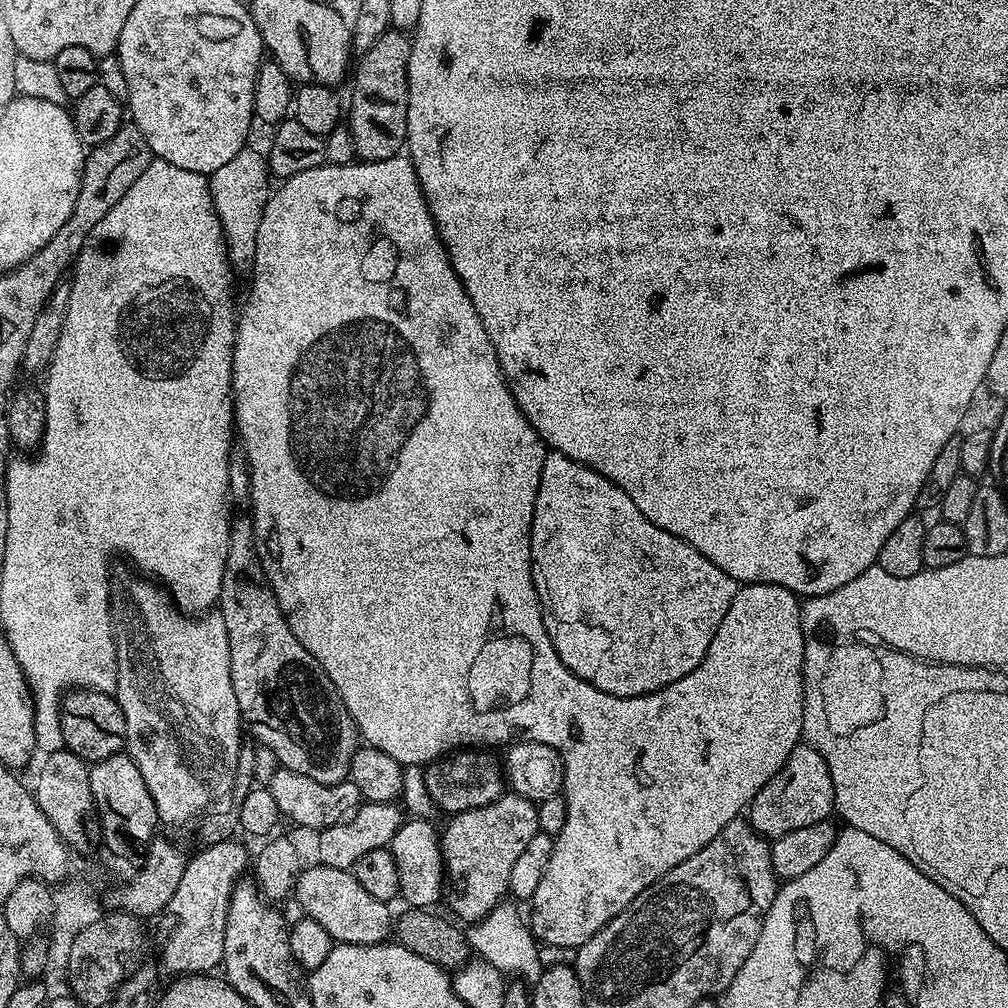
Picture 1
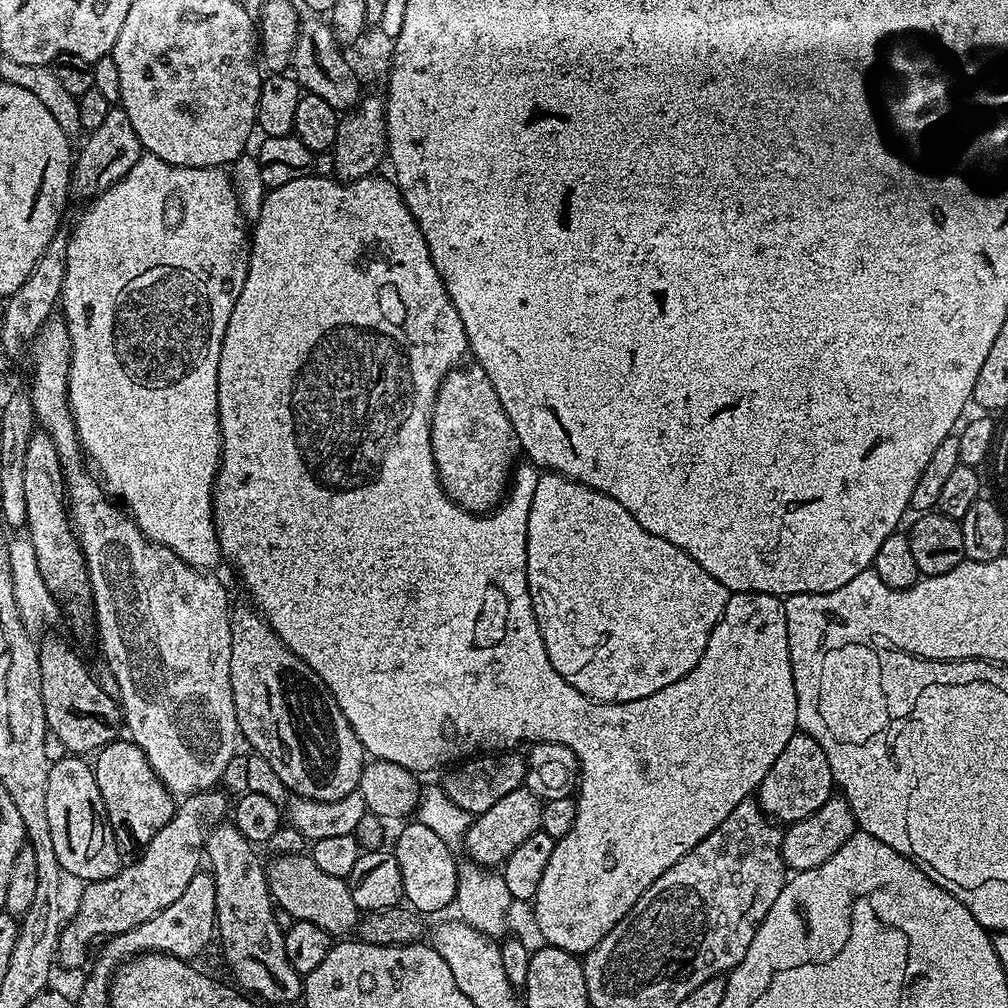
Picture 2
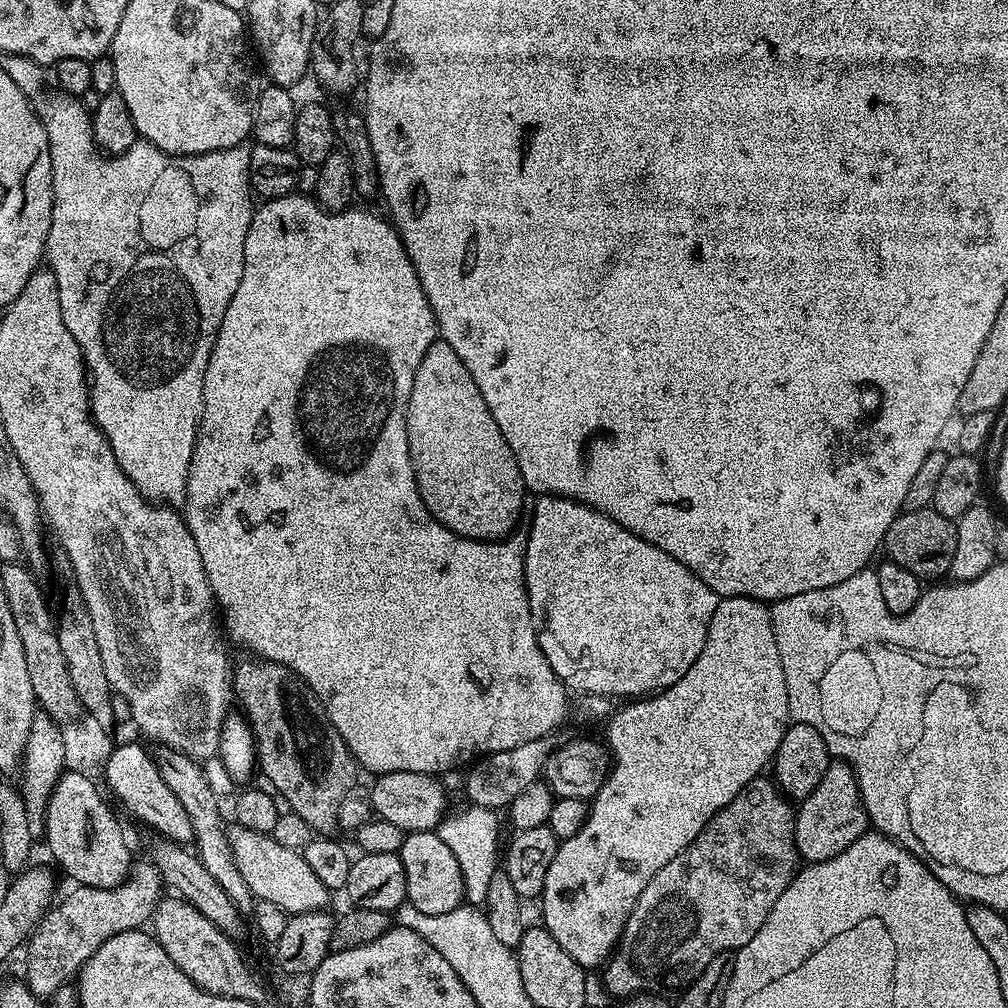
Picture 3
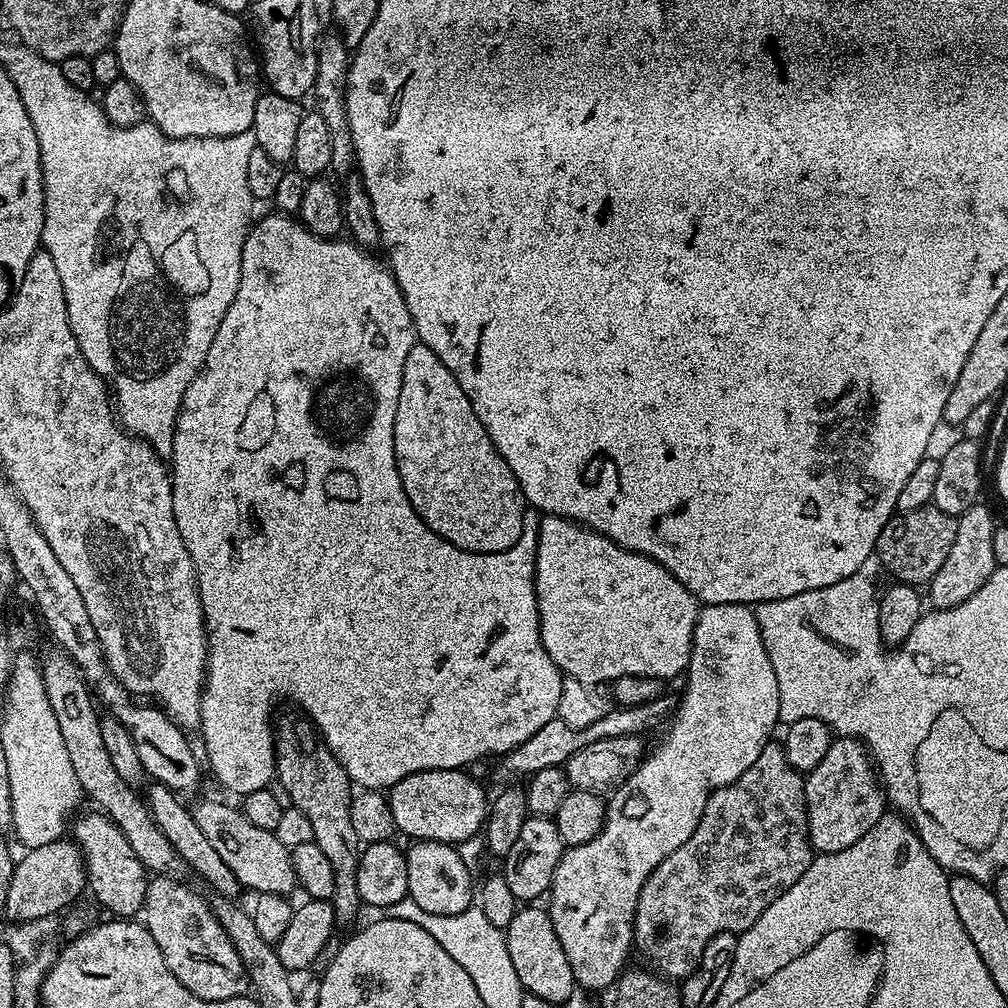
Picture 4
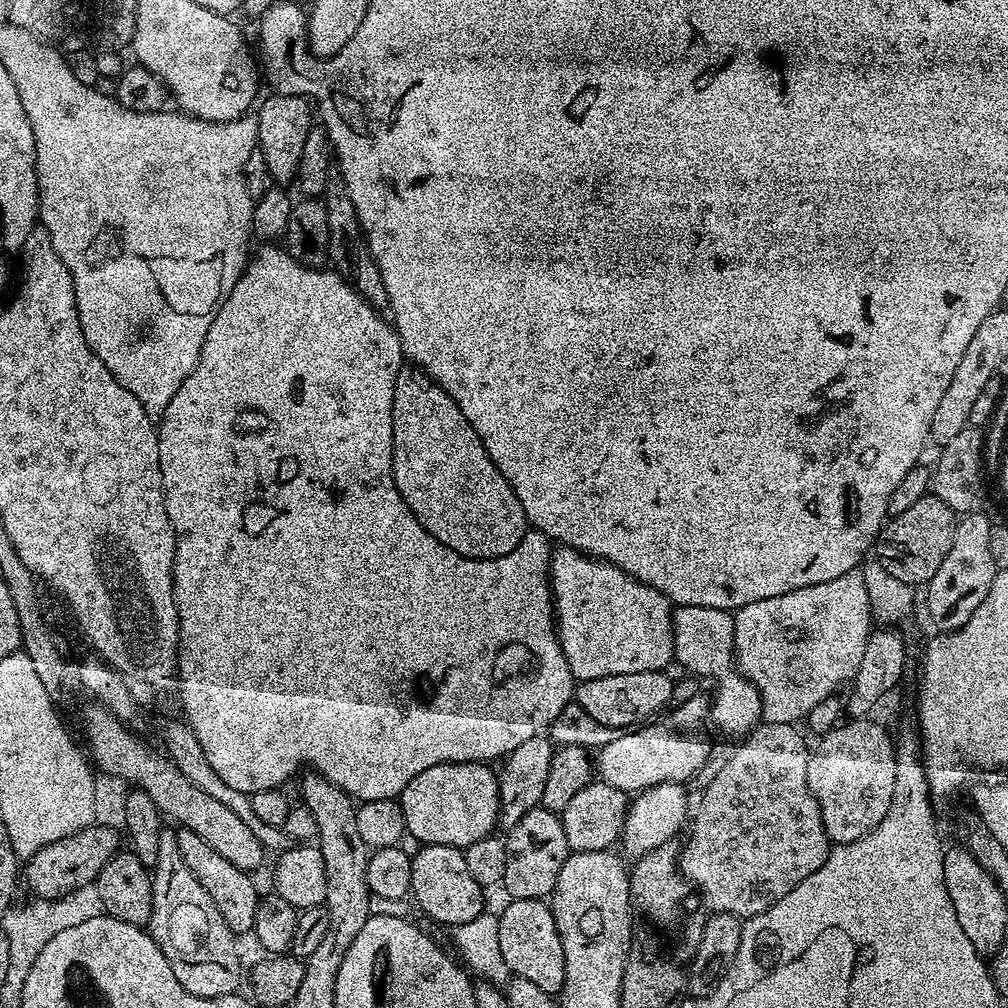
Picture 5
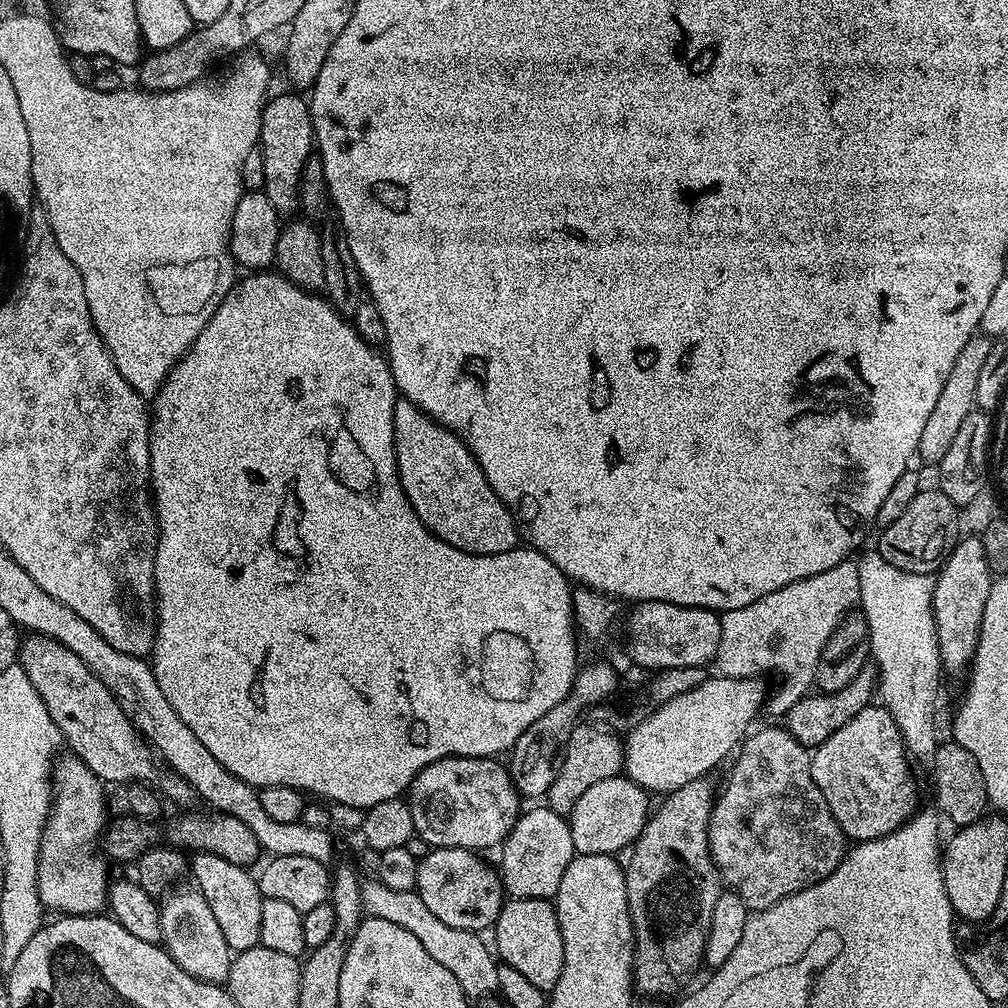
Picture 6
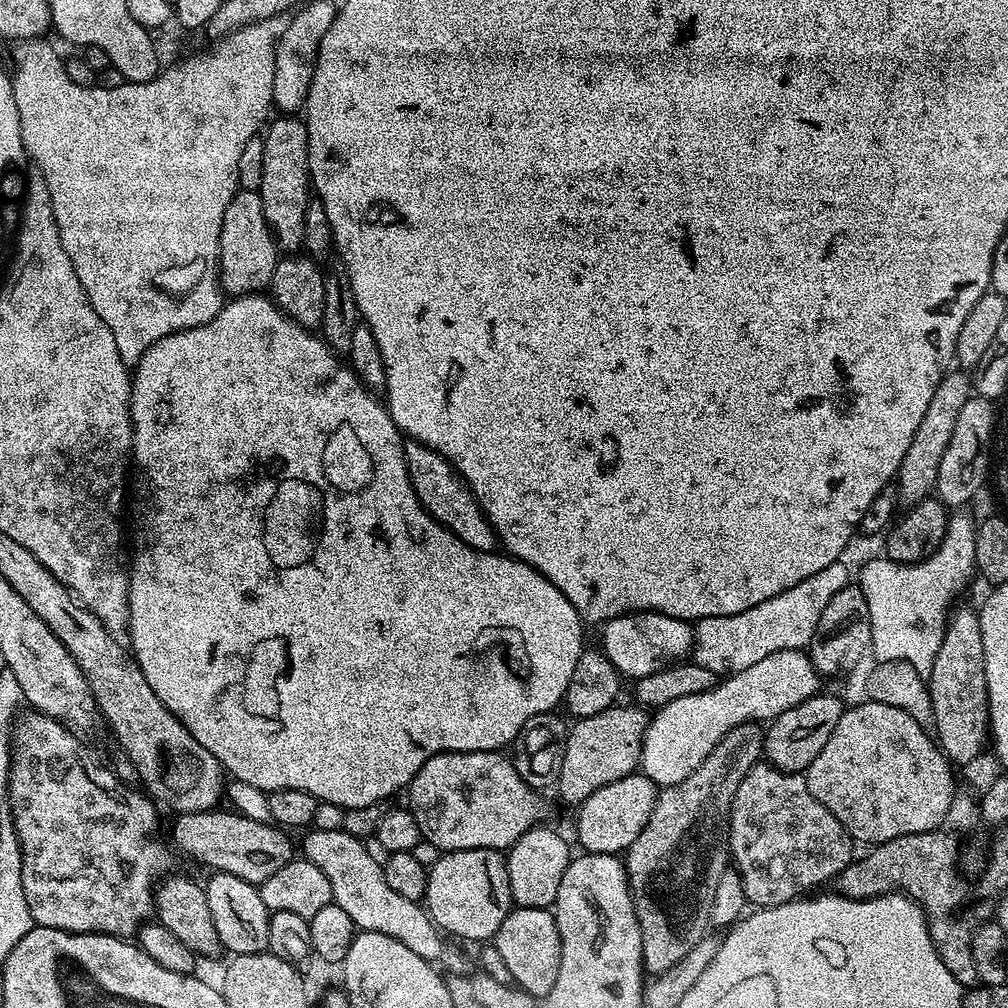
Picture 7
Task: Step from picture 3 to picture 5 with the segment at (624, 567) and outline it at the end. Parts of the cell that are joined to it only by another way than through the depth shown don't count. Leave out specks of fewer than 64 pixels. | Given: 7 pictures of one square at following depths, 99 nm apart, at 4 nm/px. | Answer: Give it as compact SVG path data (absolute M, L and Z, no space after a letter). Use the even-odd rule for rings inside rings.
M557 547L552 554L550 570L548 571L552 582L552 606L554 609L554 623L556 637L560 640L562 654L566 654L566 662L570 666L573 677L577 681L604 678L612 674L631 674L638 671L658 671L667 669L668 663L673 663L674 634L672 633L672 614L674 605L671 600L665 598L654 586L646 586L635 580L630 574L626 574L618 566L614 566L608 560L598 560L595 556L587 556L585 552L579 552L577 548Z

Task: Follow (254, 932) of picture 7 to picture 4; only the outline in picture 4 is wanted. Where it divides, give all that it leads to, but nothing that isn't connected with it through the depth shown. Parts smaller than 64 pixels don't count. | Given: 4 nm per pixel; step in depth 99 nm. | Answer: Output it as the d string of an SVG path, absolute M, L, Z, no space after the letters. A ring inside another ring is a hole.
M152 782L147 785L148 811L151 812L156 827L162 830L162 834L166 834L170 846L174 846L176 853L184 859L185 865L189 869L193 868L213 888L211 890L213 893L229 898L239 897L242 885L238 882L238 878L234 878L234 870L230 870L230 866L226 866L226 862L222 862L218 850L214 850L214 845L210 843L210 838L206 838L206 834L202 834L198 822L194 822L191 807L187 803L184 805L180 800L183 799L164 784Z

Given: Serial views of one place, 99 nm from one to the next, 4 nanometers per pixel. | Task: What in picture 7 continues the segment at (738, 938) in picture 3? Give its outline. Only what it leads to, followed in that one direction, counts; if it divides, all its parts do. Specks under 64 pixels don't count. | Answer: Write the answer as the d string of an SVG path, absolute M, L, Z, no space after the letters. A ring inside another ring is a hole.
M767 762L755 764L742 778L738 794L734 794L732 817L728 823L730 860L740 873L749 901L760 908L773 908L803 897L815 884L839 877L844 868L844 840L846 833L842 822L810 794L807 779L799 772L783 772Z

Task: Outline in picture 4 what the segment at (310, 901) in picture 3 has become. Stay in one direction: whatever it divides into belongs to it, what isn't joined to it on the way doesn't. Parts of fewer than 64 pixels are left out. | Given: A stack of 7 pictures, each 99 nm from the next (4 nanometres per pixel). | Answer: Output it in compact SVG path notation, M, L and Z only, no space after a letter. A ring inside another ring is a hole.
M200 800L191 805L194 822L198 822L202 834L210 838L214 850L230 870L234 870L234 878L245 889L253 888L253 893L269 892L283 896L297 887L296 878L292 874L292 854L282 842L278 842L275 832L262 830L250 822L235 803L223 804L220 800Z

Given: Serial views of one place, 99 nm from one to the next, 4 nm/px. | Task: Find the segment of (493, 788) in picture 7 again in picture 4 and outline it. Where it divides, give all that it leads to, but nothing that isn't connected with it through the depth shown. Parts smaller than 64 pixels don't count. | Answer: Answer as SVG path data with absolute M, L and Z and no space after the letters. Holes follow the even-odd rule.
M426 770L402 778L387 793L390 814L394 814L396 831L402 837L412 836L413 841L433 840L458 846L463 840L473 839L485 827L490 796L467 771Z

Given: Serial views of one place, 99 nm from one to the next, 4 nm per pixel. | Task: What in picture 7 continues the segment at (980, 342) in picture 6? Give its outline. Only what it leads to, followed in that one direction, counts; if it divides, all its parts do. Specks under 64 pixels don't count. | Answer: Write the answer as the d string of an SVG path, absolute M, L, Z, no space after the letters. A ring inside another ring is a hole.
M949 371L942 382L938 382L938 390L934 390L934 398L930 398L930 406L926 406L926 415L922 417L918 430L914 430L914 442L910 442L910 450L906 450L906 458L902 458L900 471L894 477L901 505L911 506L933 495L942 454L946 454L946 446L950 446L950 438L954 434L954 422L958 422L962 406L966 406L973 394L974 380L967 371Z

